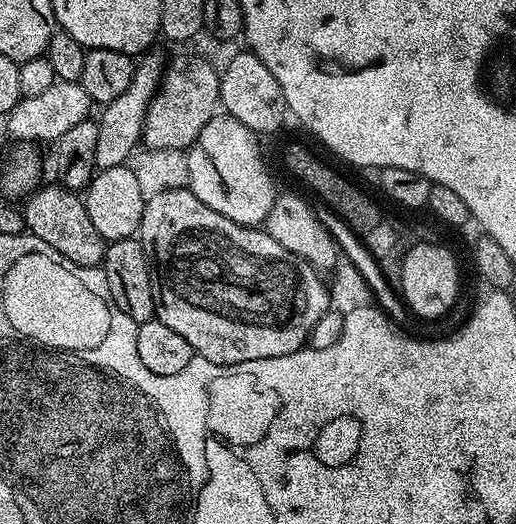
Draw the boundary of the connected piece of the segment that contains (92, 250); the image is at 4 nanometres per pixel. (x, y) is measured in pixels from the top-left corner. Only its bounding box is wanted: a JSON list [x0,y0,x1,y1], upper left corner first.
[21,186,108,266]

